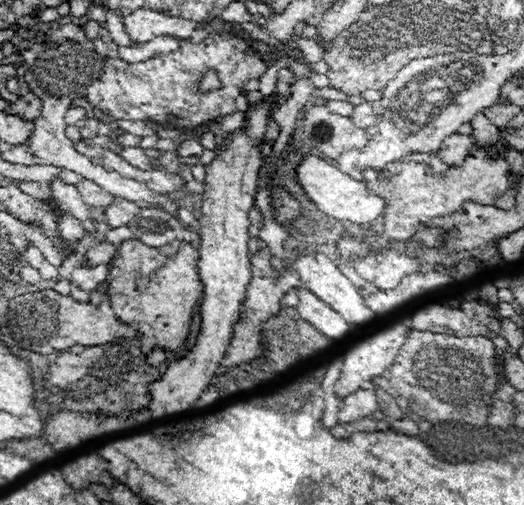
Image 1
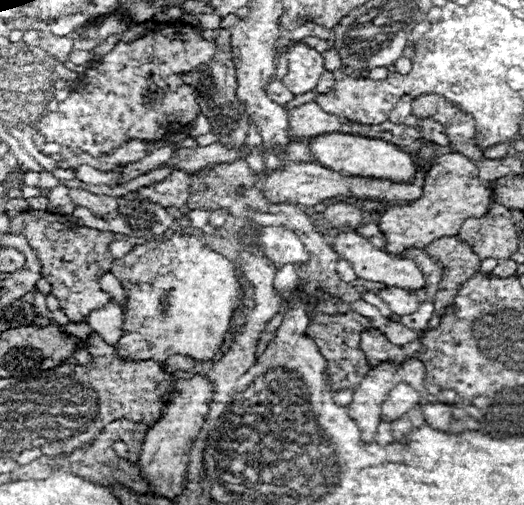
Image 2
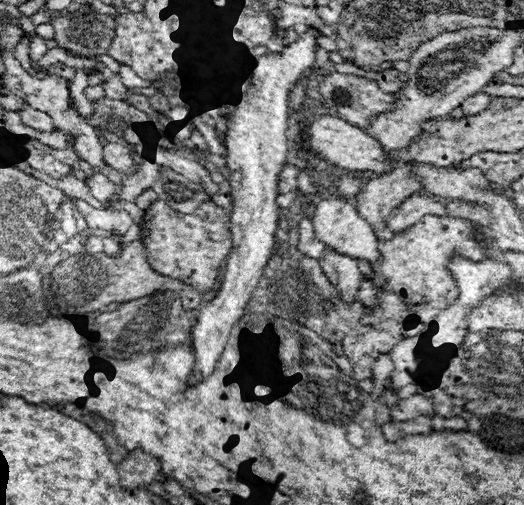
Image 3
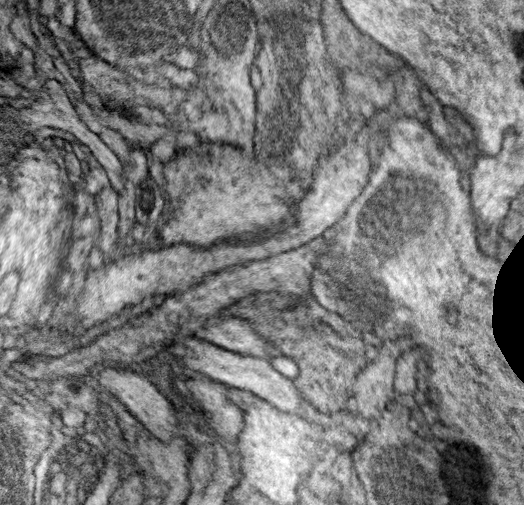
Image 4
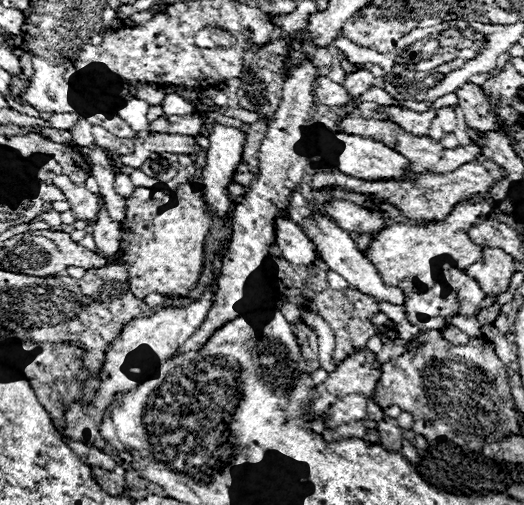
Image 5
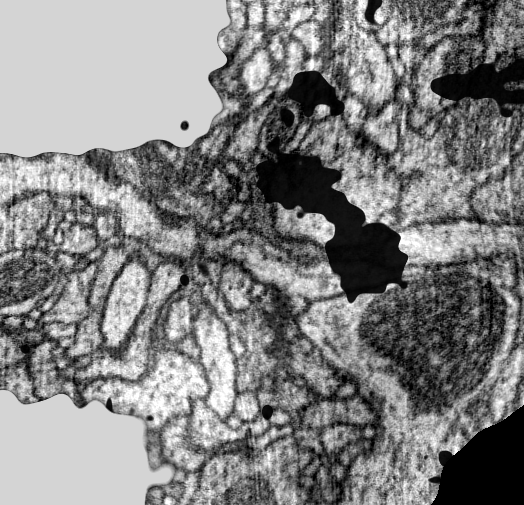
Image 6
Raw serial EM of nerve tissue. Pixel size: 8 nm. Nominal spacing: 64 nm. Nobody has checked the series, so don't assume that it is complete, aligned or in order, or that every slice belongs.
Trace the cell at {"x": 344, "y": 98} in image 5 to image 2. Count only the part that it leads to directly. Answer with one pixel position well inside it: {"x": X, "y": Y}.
{"x": 277, "y": 90}

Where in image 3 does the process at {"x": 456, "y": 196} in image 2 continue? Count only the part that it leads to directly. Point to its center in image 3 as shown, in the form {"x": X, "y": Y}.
{"x": 414, "y": 263}

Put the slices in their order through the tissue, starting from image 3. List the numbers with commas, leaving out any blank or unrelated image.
3, 1, 4, 5, 6, 2

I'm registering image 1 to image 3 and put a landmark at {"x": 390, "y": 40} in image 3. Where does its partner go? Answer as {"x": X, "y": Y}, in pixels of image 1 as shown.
{"x": 373, "y": 69}

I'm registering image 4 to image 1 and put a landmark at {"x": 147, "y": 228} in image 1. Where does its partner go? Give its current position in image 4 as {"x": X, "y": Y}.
{"x": 150, "y": 191}

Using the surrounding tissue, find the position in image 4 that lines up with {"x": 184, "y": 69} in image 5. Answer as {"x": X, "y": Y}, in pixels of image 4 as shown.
{"x": 52, "y": 245}

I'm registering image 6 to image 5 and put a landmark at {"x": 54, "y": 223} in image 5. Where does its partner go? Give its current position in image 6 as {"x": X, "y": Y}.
{"x": 408, "y": 59}

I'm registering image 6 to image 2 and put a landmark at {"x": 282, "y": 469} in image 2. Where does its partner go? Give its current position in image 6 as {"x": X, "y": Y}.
{"x": 455, "y": 351}

